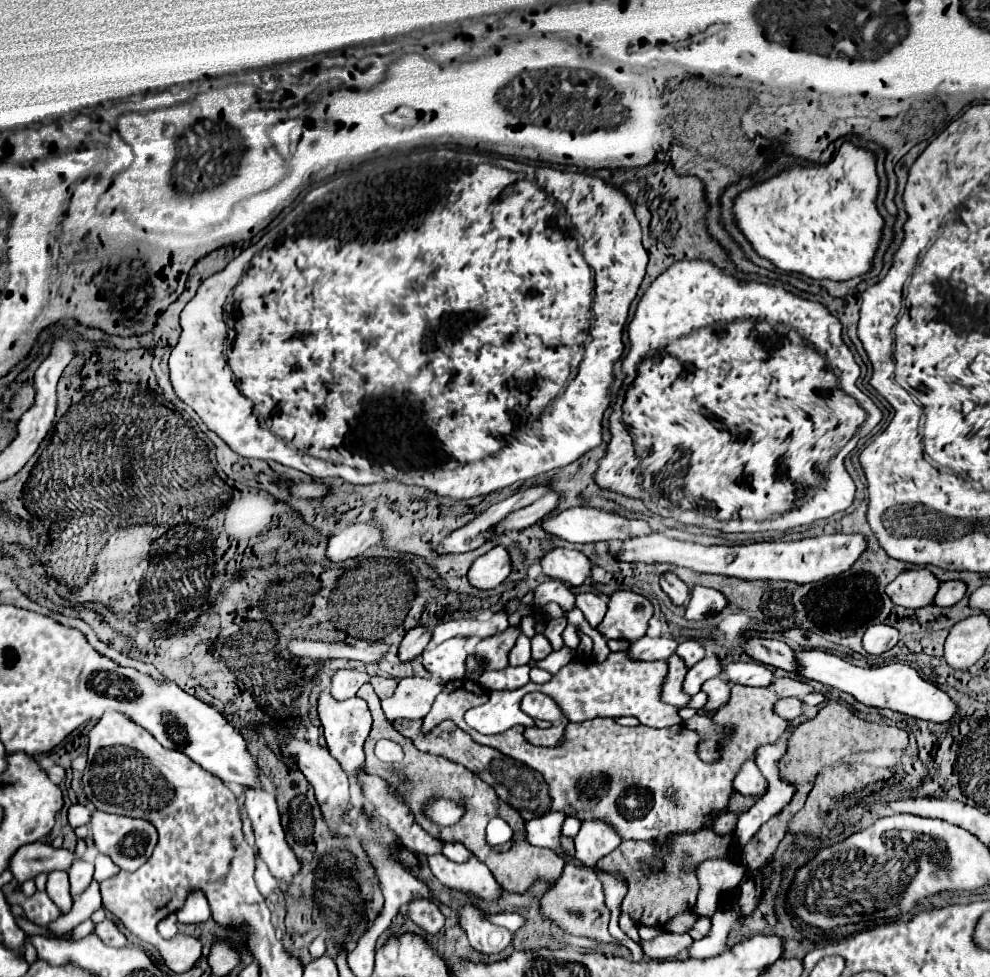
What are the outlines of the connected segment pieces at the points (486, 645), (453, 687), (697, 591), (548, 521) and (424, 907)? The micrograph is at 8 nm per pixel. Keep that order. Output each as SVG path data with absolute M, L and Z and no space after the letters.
M507 628L503 634L485 638L477 644L477 656L487 660L487 670L503 670L509 666L507 654L513 648L517 636L519 636L519 630Z
M453 680L445 686L445 690L437 696L431 712L423 718L422 731L430 732L442 720L453 720L457 726L465 724L463 716L469 708L485 704L489 698L487 690L483 690L477 682L471 680Z
M697 586L691 590L691 602L687 604L685 618L703 620L705 616L709 616L713 612L721 612L725 606L727 606L727 598L721 592L717 592L713 588Z
M567 508L559 514L553 514L541 522L541 528L557 538L563 538L567 542L575 544L585 544L585 542L621 542L625 538L633 536L643 536L643 534L653 534L653 530L647 526L643 520L627 520L623 516L617 516L615 512L607 510L597 510L597 508Z
M417 900L409 904L409 918L429 934L437 934L445 926L445 916L431 900Z

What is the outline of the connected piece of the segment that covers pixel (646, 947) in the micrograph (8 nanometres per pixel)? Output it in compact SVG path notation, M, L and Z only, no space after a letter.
M663 932L657 938L645 942L641 940L639 946L643 948L643 954L647 954L653 960L667 960L677 956L679 952L683 952L685 948L689 948L693 942L693 938L689 934L671 934L671 932Z

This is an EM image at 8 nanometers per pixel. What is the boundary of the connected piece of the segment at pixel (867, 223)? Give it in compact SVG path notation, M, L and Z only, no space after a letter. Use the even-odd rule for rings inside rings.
M843 142L835 158L821 166L793 166L787 172L773 176L771 180L743 191L735 202L737 224L755 251L769 258L777 268L785 272L801 272L809 278L849 280L861 276L871 268L871 260L877 250L877 242L883 228L883 218L875 206L879 192L879 178L875 172L875 158L871 152Z

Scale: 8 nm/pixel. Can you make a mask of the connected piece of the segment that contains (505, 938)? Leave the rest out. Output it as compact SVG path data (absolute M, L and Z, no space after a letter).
M473 904L461 906L461 926L469 936L469 944L481 954L499 954L511 944L511 932L483 920L483 912Z

